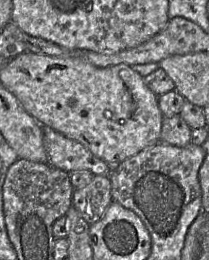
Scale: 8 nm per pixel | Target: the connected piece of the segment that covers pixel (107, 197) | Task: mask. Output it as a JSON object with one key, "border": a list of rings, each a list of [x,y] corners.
{"border":[[[94,175],[84,187],[72,195],[72,206],[90,225],[99,221],[113,202],[109,176]]]}

